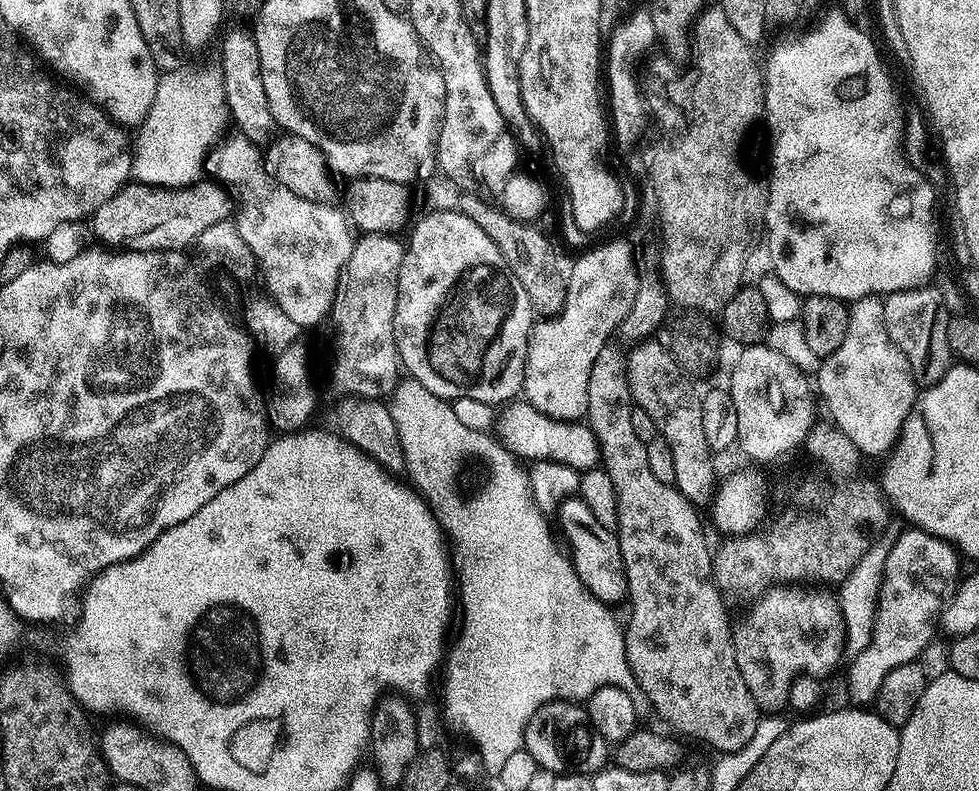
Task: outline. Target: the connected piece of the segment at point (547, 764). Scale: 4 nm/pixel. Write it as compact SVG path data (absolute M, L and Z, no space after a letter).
M553 700L551 704L534 713L524 731L523 751L528 751L537 769L561 774L593 775L590 758L594 749L605 743L602 734L594 730L583 707L575 708L575 703Z

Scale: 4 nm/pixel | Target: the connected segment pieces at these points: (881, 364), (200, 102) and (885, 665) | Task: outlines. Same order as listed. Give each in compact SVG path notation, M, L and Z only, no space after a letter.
M879 295L851 301L846 338L842 338L842 346L838 346L834 354L821 359L820 371L815 373L814 384L818 389L819 399L820 396L824 399L824 404L832 415L831 423L850 438L861 454L887 453L900 439L906 418L913 404L917 403L918 385L910 370L910 362L906 362L906 354L902 354L902 350L898 350L888 336L884 325L884 301Z
M181 66L172 72L163 73L157 79L156 93L152 108L146 118L138 125L137 136L134 136L132 153L132 176L139 183L147 184L150 180L164 180L164 188L180 188L180 180L191 180L192 176L202 176L204 157L212 151L216 134L217 116L212 112L212 104L218 100L219 93L200 92L196 89L196 72L189 66Z
M908 531L912 532L904 532L896 541L891 541L888 550L870 646L862 654L851 657L849 663L852 665L848 668L848 696L856 706L871 705L886 674L894 666L913 663L919 657L916 655L932 640L930 620L935 616L937 619L942 612L940 591L944 587L955 589L961 575L958 553L947 540L940 540L929 532Z

